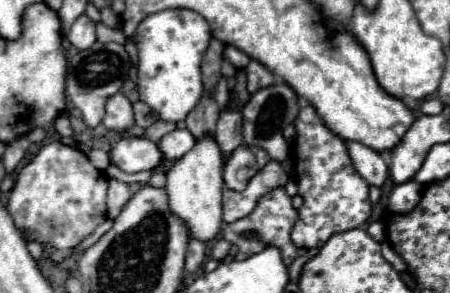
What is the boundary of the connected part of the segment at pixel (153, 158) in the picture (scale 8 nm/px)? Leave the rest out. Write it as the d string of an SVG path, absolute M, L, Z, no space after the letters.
M132 135L122 137L110 153L110 161L126 173L152 171L160 165L162 159L164 159L164 155L154 141L138 139Z

